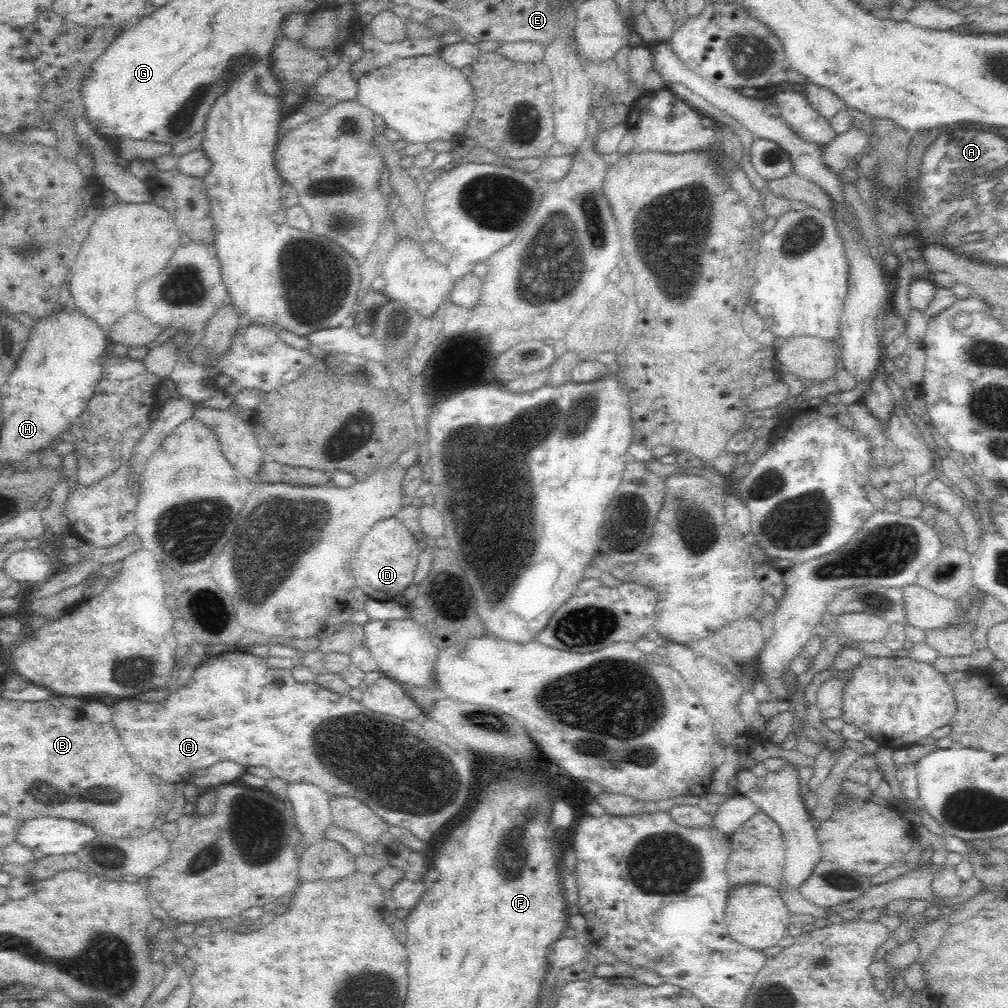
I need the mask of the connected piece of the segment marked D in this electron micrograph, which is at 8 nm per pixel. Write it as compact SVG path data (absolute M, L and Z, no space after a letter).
M396 518L373 523L372 530L360 542L351 564L355 584L368 598L381 601L400 599L400 593L413 584L418 556L424 551L422 549L427 548L427 545L414 538L413 533Z

